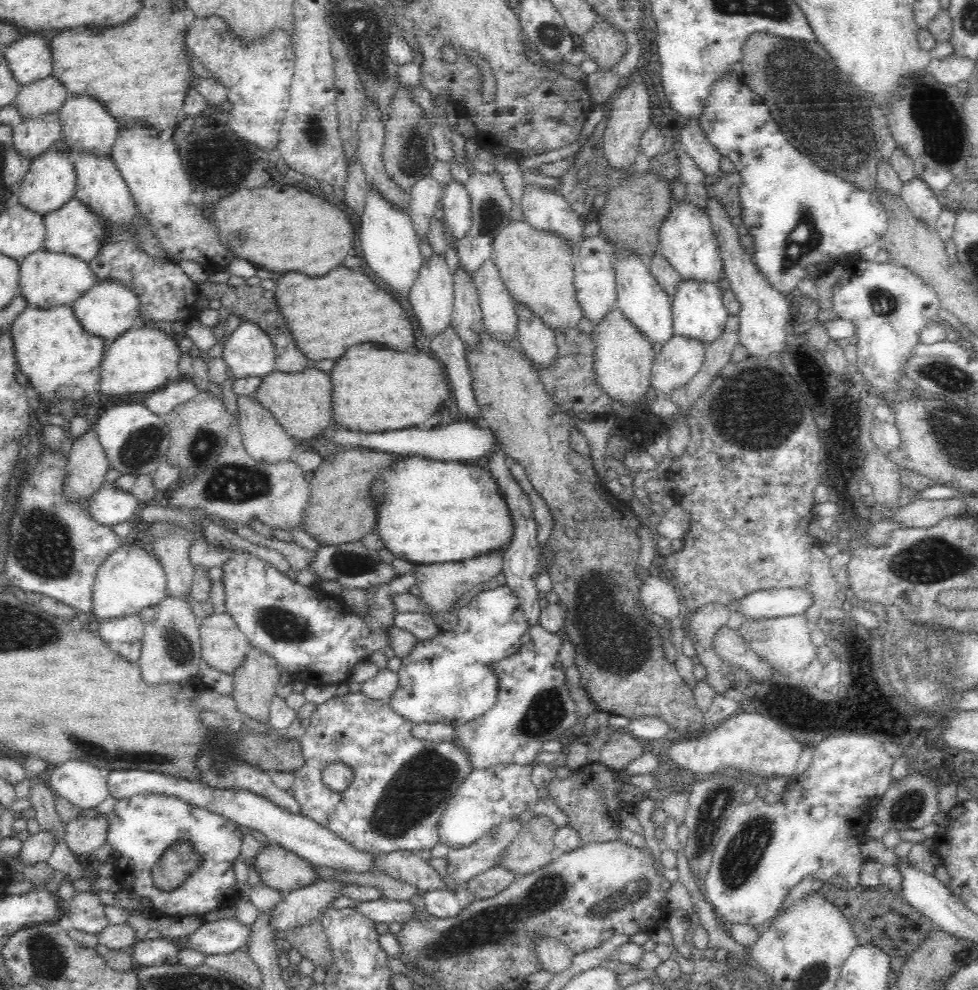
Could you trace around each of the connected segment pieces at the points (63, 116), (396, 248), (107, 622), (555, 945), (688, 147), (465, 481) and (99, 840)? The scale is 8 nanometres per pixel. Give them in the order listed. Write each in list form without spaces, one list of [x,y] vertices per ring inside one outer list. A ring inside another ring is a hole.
[[[69,96],[57,114],[62,125],[61,135],[64,136],[69,150],[110,155],[120,124],[110,115],[102,102],[97,102],[92,96]]]
[[[372,184],[368,186],[366,204],[360,217],[362,254],[364,254],[370,270],[403,298],[415,283],[416,275],[423,261],[423,256],[418,248],[418,236],[412,226],[408,209],[394,207],[378,190],[371,187]]]
[[[138,615],[102,619],[99,623],[93,625],[98,630],[98,634],[114,646],[123,642],[142,640],[145,627]]]
[[[544,935],[534,941],[534,948],[543,969],[552,974],[563,972],[571,966],[575,955],[562,941]]]
[[[687,119],[686,126],[682,128],[679,138],[679,146],[682,146],[686,153],[694,159],[705,176],[714,175],[720,170],[721,154],[706,138],[706,133],[702,131],[698,119]]]
[[[419,454],[418,456],[403,456],[400,460],[392,462],[392,464],[390,464],[390,466],[386,468],[386,470],[376,478],[376,480],[374,480],[372,488],[370,488],[370,493],[378,499],[378,506],[376,506],[378,507],[378,521],[375,533],[380,536],[385,548],[390,550],[395,558],[408,560],[412,564],[459,562],[462,560],[474,559],[479,555],[484,555],[491,551],[505,551],[509,548],[514,535],[515,527],[512,523],[512,517],[508,510],[508,505],[506,504],[504,495],[502,494],[502,489],[500,489],[500,485],[498,485],[496,479],[494,479],[492,473],[490,473],[487,468],[463,463],[459,463],[455,466],[449,462],[432,460],[431,458],[420,456]]]
[[[98,813],[92,818],[80,814],[65,823],[65,841],[74,856],[92,857],[92,852],[107,842],[108,816]]]

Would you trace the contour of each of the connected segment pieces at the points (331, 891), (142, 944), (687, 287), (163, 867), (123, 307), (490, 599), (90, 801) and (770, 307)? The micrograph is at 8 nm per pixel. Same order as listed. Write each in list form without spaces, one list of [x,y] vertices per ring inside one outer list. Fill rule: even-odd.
[[[319,878],[308,886],[284,892],[281,901],[270,912],[270,925],[274,925],[278,932],[318,919],[328,904],[342,894],[342,888],[346,884],[334,878]]]
[[[142,939],[133,946],[132,962],[135,967],[152,966],[156,964],[174,965],[180,962],[178,953],[181,951],[175,941],[163,939]]]
[[[684,280],[678,283],[671,296],[671,311],[674,335],[684,335],[700,339],[704,345],[713,343],[724,332],[729,312],[722,301],[722,289],[719,284],[708,281]]]
[[[178,840],[162,852],[162,856],[152,867],[150,877],[156,888],[174,890],[201,864],[201,858],[191,844],[187,840]]]
[[[102,279],[95,281],[81,297],[78,297],[73,302],[72,309],[86,333],[100,336],[108,343],[136,326],[138,316],[141,314],[139,297],[136,291],[118,280]]]
[[[498,586],[476,594],[467,606],[457,611],[457,625],[448,630],[441,630],[430,640],[418,640],[414,650],[402,660],[398,670],[398,689],[388,699],[390,707],[398,715],[410,719],[413,723],[450,723],[458,725],[475,719],[485,713],[498,696],[498,675],[491,670],[491,665],[512,657],[523,648],[522,635],[529,628],[520,599],[507,586]]]
[[[67,760],[46,772],[48,786],[79,810],[96,809],[108,796],[108,769],[84,760]]]
[[[708,198],[705,204],[705,211],[709,214],[711,227],[714,229],[723,269],[729,282],[730,290],[740,301],[739,334],[738,342],[746,345],[748,357],[778,357],[784,348],[784,338],[786,338],[786,326],[790,314],[788,298],[758,270],[758,265],[754,263],[754,257],[746,253],[746,249],[740,245],[740,234],[730,216],[726,215],[726,208],[720,199]]]

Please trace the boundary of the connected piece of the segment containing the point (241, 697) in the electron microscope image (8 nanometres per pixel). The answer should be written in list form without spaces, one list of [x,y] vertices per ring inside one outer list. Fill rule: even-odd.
[[[252,647],[242,666],[233,672],[233,698],[240,712],[258,722],[269,720],[271,700],[279,682],[278,662],[259,648]]]

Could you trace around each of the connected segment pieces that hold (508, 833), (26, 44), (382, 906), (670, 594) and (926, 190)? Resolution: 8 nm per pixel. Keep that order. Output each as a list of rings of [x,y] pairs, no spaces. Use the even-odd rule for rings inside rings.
[[[510,819],[497,824],[486,836],[472,844],[450,849],[446,856],[448,878],[456,883],[464,883],[498,865],[498,858],[504,854],[504,848],[516,838],[521,826],[519,819]]]
[[[30,32],[27,36],[22,36],[16,42],[12,42],[10,46],[3,49],[5,58],[10,64],[10,71],[16,82],[21,86],[26,84],[34,84],[36,80],[42,80],[46,76],[50,76],[53,70],[53,59],[48,40],[42,34]]]
[[[386,897],[368,902],[360,901],[360,904],[353,908],[362,913],[362,915],[366,915],[366,917],[375,923],[402,923],[412,920],[412,918],[418,918],[422,914],[422,911],[414,909],[414,905],[410,901],[390,900]]]
[[[644,576],[640,584],[640,602],[665,619],[681,619],[681,601],[665,576]]]
[[[918,177],[903,184],[901,198],[912,211],[912,215],[922,219],[927,225],[935,226],[941,210],[944,209],[928,184]]]

